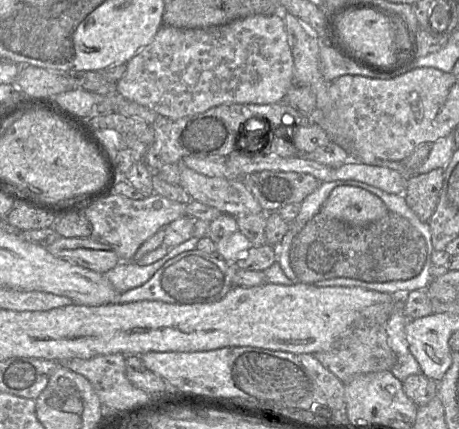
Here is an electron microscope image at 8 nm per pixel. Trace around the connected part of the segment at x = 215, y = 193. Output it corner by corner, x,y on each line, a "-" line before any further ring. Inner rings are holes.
183,161
177,163
180,185
191,199
216,208
221,214
261,214
263,209
242,179
208,177
188,168

